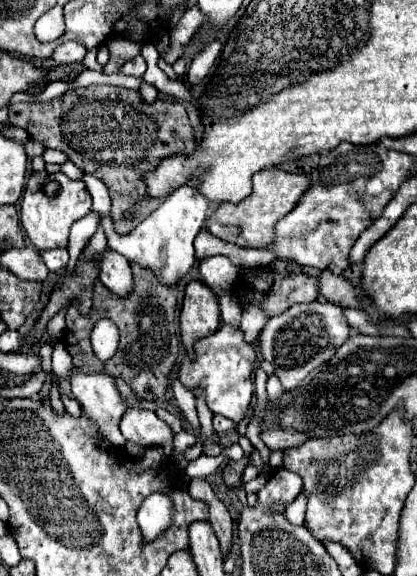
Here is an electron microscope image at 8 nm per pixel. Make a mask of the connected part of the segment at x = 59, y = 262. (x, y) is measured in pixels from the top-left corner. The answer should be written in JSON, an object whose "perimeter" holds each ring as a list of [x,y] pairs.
{"perimeter":[[[57,248],[53,249],[53,251],[43,251],[43,253],[41,253],[41,257],[43,257],[45,265],[49,267],[49,271],[56,273],[64,270],[65,265],[67,265],[69,261],[67,248]]]}

